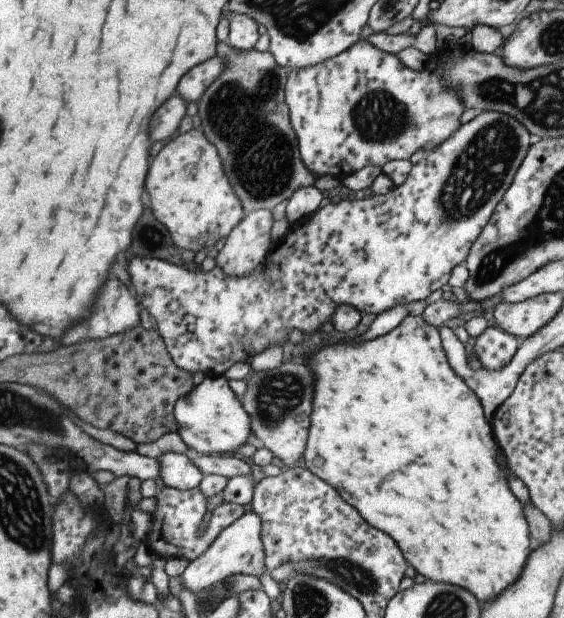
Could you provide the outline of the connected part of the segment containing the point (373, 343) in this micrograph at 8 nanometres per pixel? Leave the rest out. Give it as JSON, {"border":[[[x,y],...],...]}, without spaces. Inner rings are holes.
{"border":[[[406,315],[396,328],[372,340],[336,342],[332,346],[324,346],[314,356],[310,356],[308,366],[312,368],[314,374],[314,392],[312,392],[312,412],[309,414],[307,441],[302,455],[305,468],[312,471],[320,480],[327,482],[371,527],[392,538],[407,564],[427,580],[462,586],[468,592],[472,592],[478,602],[492,600],[508,584],[514,582],[516,576],[521,575],[524,560],[530,552],[528,526],[526,520],[522,518],[520,502],[508,490],[504,474],[500,474],[500,466],[494,462],[496,446],[492,442],[491,425],[488,426],[490,422],[482,416],[483,406],[462,377],[450,368],[441,347],[438,329],[426,322],[422,315]]]}

